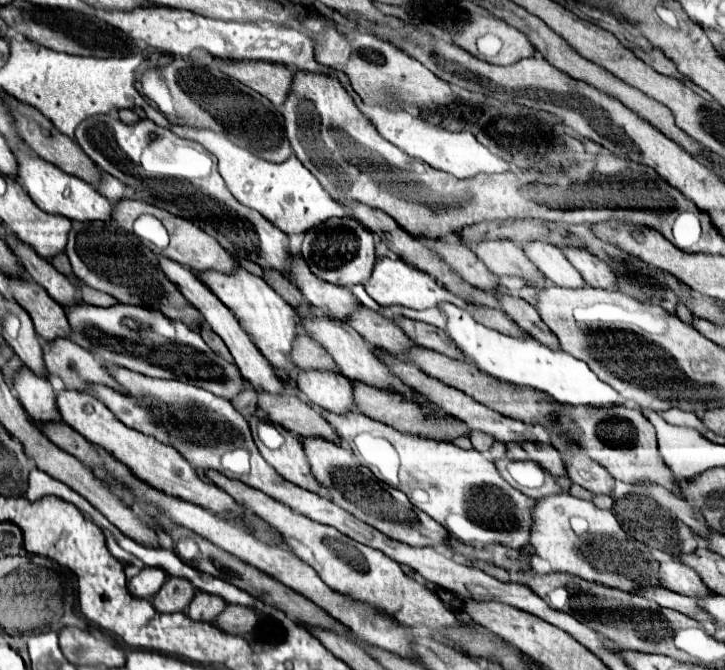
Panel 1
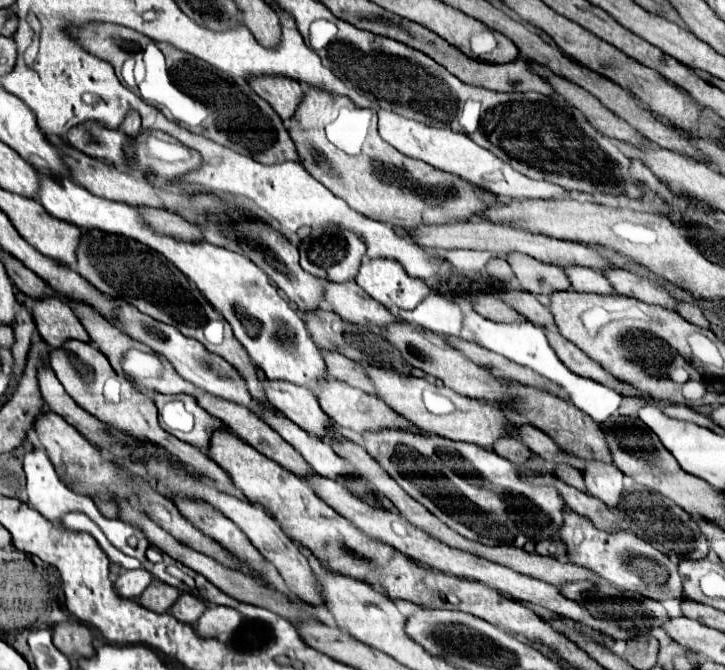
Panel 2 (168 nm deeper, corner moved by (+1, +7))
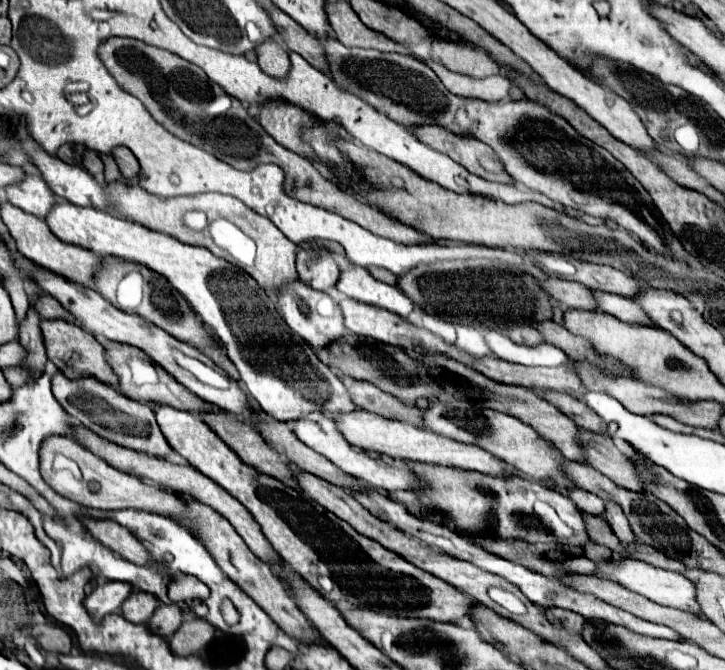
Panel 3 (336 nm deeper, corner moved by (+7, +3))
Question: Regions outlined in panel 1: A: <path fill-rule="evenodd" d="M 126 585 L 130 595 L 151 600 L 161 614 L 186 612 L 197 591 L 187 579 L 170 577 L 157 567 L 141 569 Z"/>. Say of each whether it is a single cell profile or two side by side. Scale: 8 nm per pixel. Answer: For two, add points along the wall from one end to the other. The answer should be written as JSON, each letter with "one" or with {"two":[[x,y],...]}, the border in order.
{"A":{"two":[[168,576],[159,588],[151,600]]}}

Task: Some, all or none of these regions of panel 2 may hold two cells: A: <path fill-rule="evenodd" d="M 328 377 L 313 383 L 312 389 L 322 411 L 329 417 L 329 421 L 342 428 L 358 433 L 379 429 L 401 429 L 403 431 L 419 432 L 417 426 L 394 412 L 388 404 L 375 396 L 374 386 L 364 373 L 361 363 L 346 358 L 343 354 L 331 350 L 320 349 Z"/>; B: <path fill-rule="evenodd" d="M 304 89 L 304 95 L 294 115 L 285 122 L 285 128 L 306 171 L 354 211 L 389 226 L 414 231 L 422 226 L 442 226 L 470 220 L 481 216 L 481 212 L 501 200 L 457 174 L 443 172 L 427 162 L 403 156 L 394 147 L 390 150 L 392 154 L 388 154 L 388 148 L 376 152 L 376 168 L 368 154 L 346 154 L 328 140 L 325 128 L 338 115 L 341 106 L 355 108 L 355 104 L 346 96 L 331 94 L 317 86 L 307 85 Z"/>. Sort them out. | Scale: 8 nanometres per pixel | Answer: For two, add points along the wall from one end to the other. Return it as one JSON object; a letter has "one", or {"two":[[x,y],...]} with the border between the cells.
{"A":{"two":[[328,376],[341,379],[354,387],[374,395]]},"B":"one"}

